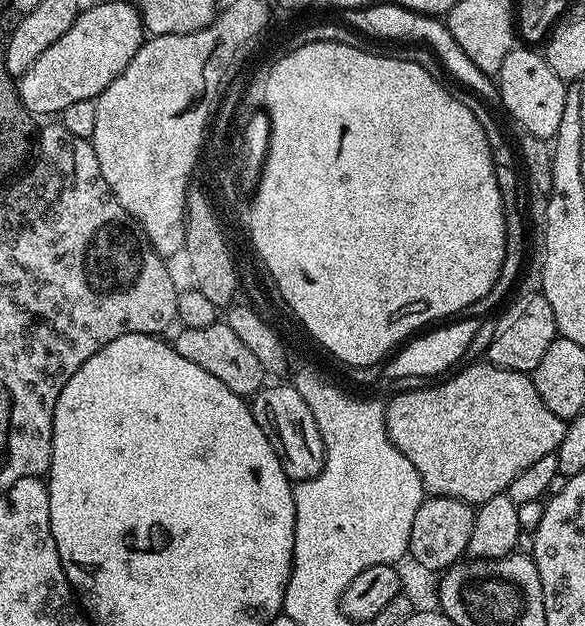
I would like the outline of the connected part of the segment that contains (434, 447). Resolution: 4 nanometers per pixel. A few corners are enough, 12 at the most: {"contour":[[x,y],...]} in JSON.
{"contour":[[533,378],[402,391],[386,432],[430,495],[509,492],[556,451]]}

